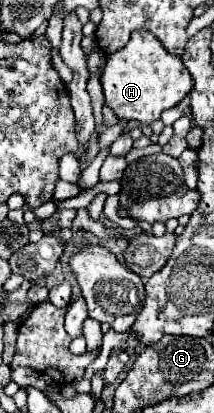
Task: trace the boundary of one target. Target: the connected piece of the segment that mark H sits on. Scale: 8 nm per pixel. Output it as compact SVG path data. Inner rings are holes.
M135 30L123 50L107 56L107 64L101 72L101 86L107 106L119 120L153 124L163 110L179 104L191 92L193 78L181 58L171 56L151 32Z

